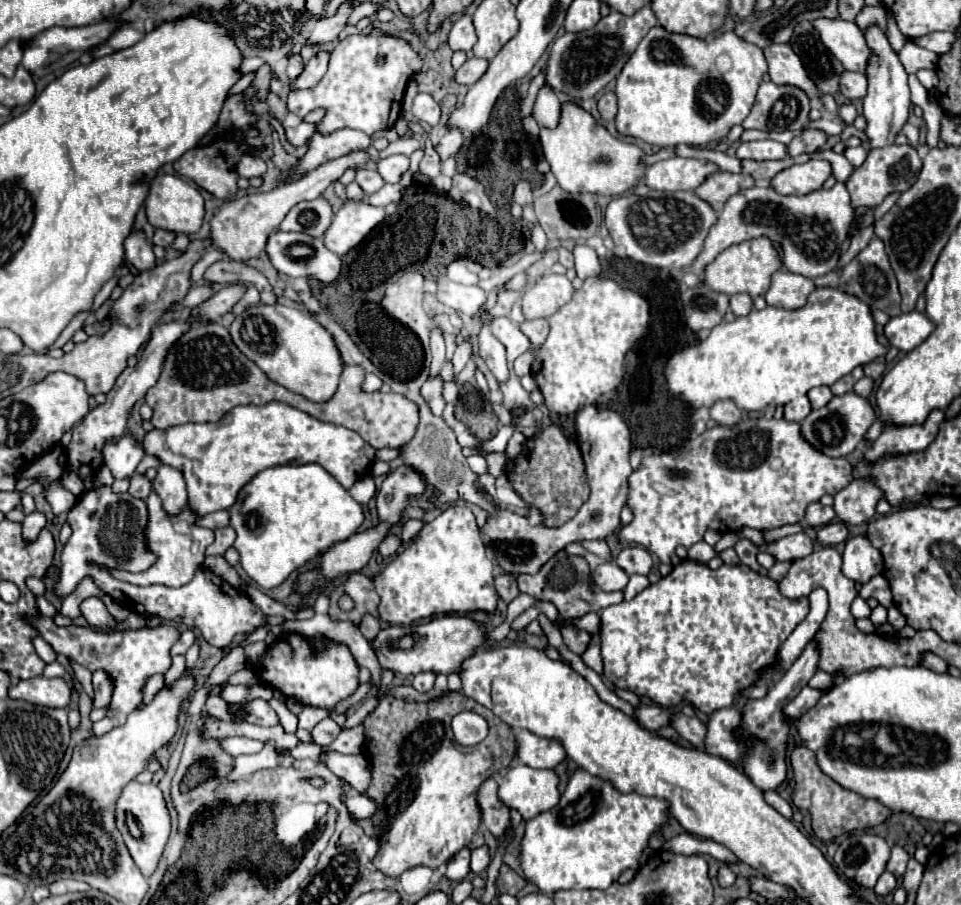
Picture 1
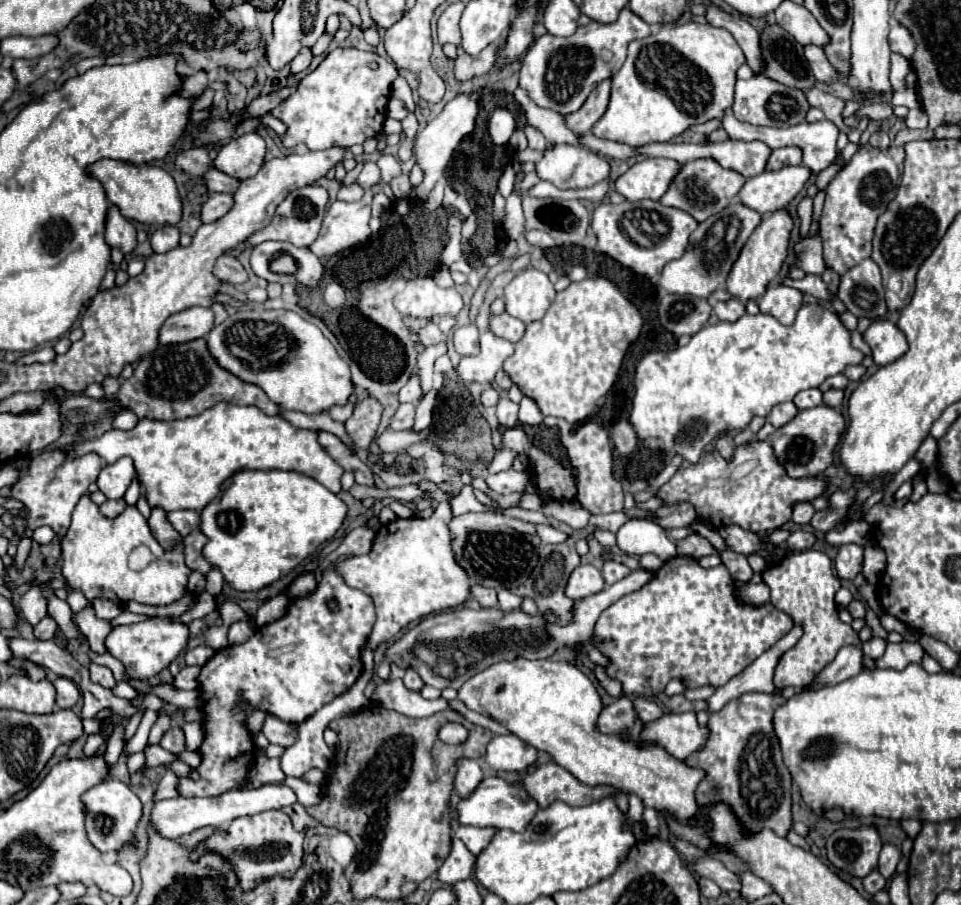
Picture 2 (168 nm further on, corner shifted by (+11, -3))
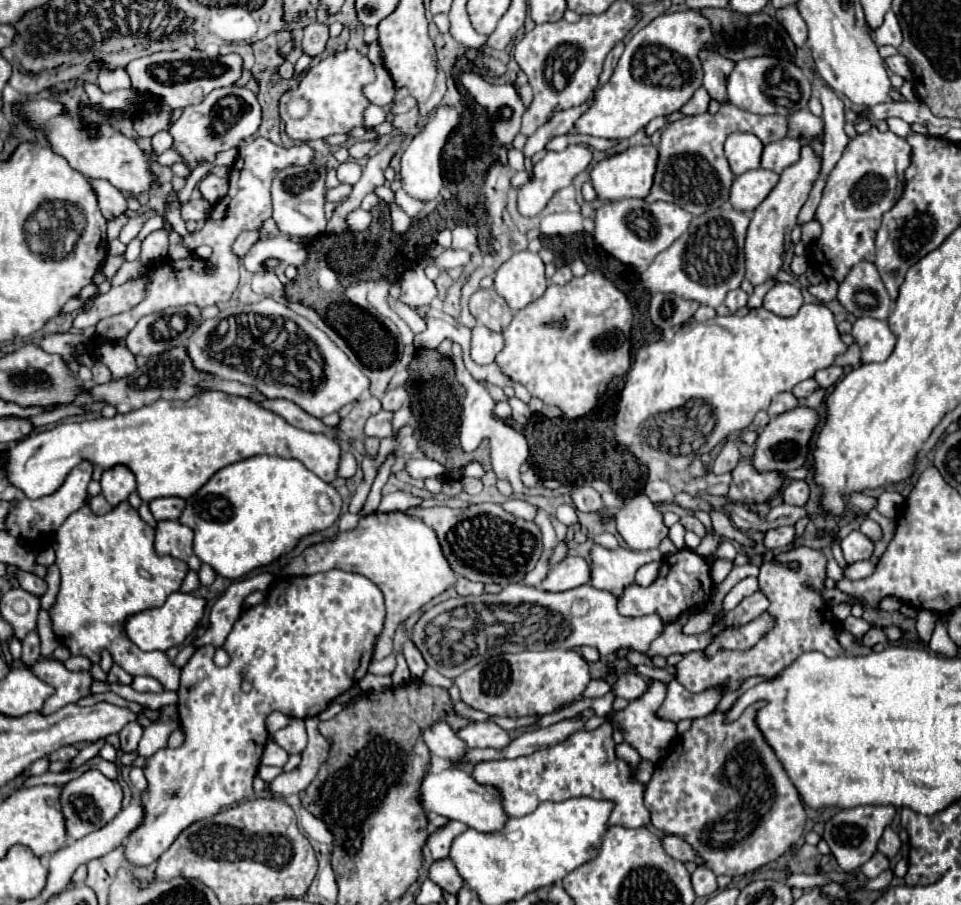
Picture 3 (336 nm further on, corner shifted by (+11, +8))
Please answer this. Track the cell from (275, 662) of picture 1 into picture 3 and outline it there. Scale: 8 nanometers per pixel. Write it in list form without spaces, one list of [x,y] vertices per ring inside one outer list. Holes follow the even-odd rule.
[[[344,570],[290,576],[280,578],[276,586],[272,584],[266,590],[264,602],[244,610],[234,622],[232,632],[222,644],[230,656],[228,666],[218,666],[214,662],[214,646],[200,646],[184,666],[178,688],[178,718],[184,732],[184,744],[174,750],[160,748],[156,754],[146,758],[142,772],[148,780],[148,788],[140,794],[144,820],[124,842],[126,862],[134,868],[156,862],[192,822],[214,816],[222,808],[250,798],[254,794],[252,780],[266,746],[264,718],[274,710],[302,720],[318,716],[332,700],[336,700],[336,696],[340,696],[340,692],[358,684],[372,662],[372,650],[384,628],[384,618],[384,596],[366,576]],[[244,680],[252,684],[250,692],[242,692],[240,684]]]

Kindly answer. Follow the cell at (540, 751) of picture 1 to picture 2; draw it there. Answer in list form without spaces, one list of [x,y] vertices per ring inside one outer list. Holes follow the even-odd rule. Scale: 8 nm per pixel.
[[[494,735],[494,739],[488,745],[484,761],[494,767],[496,771],[504,773],[520,773],[528,767],[536,765],[538,751],[524,741],[520,741],[516,735]]]

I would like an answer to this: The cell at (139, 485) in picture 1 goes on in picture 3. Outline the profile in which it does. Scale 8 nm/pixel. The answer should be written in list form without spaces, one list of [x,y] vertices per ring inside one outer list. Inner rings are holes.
[[[98,494],[98,496],[90,498],[90,500],[88,500],[88,504],[90,504],[92,512],[94,512],[94,514],[98,514],[98,516],[102,516],[102,514],[106,514],[106,512],[110,512],[110,510],[112,510],[112,506],[104,500],[104,496],[102,496],[102,494]]]

